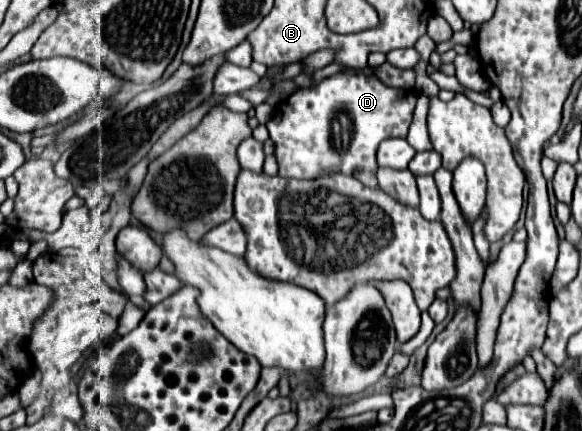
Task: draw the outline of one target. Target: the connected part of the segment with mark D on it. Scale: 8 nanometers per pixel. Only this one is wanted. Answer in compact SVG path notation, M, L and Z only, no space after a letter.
M335 74L323 78L311 90L297 90L266 123L269 136L275 144L275 156L279 162L279 174L287 178L321 178L325 174L345 174L353 176L365 186L377 186L377 160L375 152L379 142L387 138L405 138L409 124L413 120L413 110L417 102L417 92L407 88L391 88L383 84L377 76L367 74Z

